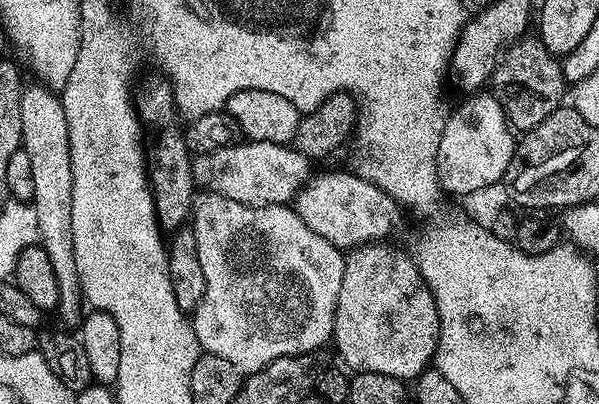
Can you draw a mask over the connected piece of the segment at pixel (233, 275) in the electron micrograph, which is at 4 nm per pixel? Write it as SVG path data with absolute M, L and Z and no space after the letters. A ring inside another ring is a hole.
M208 195L205 201L195 206L194 216L191 218L190 227L195 231L198 239L198 260L202 263L202 275L206 275L206 291L200 300L200 306L194 310L191 318L192 329L196 332L196 338L204 353L213 353L226 363L233 365L241 375L262 371L274 359L283 357L296 357L299 353L316 353L324 344L333 340L332 328L336 318L336 304L338 303L338 291L342 291L342 275L344 274L345 254L336 246L331 245L322 235L310 231L306 223L296 214L295 208L288 205L258 205L249 207L240 205L237 201L231 201L225 197Z

